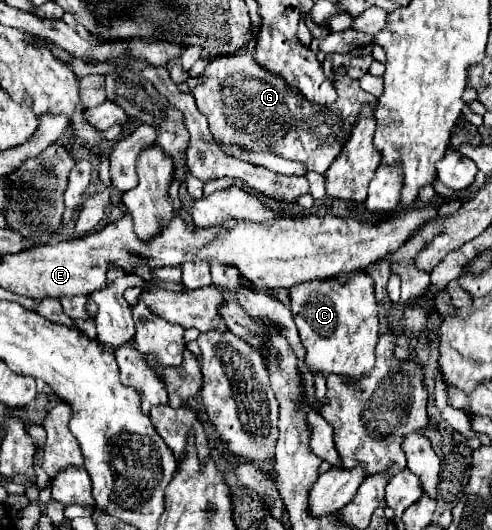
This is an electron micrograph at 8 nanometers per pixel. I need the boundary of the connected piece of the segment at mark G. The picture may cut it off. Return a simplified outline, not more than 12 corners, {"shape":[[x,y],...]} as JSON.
{"shape":[[213,58],[193,88],[217,146],[325,172],[377,98],[335,74],[309,102],[255,60]]}

